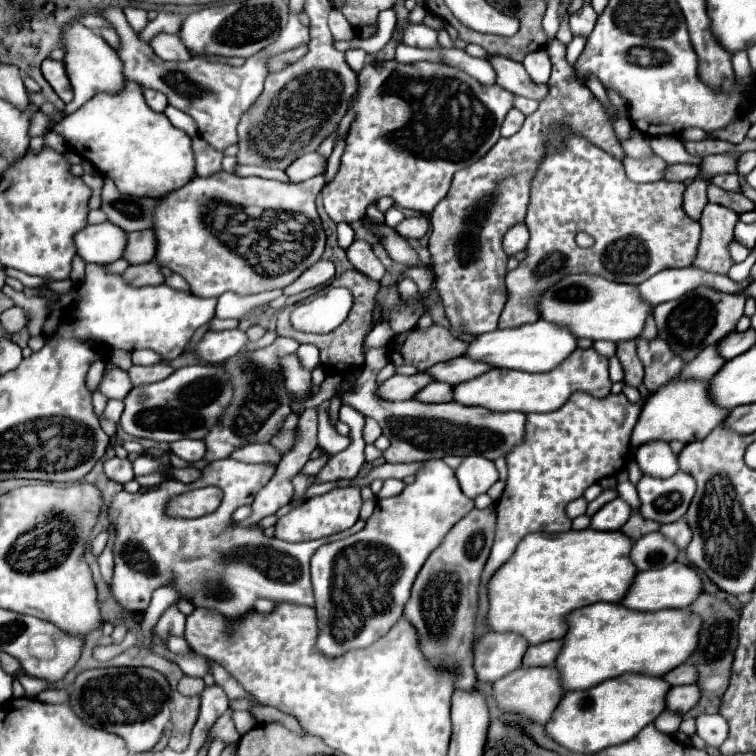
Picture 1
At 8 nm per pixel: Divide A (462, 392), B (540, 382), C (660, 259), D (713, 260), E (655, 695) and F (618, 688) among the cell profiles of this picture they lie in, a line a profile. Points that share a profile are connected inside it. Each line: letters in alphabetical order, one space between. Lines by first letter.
A B
C
D
E F

